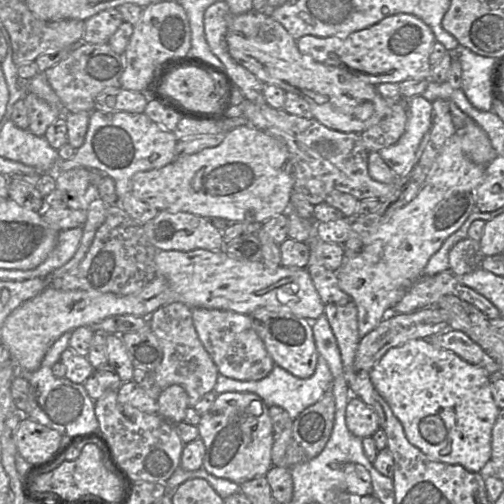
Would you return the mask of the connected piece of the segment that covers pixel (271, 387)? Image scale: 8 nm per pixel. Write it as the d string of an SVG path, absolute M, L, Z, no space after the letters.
M319 356L316 370L306 379L298 378L280 366L275 366L263 379L258 381L240 381L219 375L213 391L218 394L225 392L251 392L260 396L267 405L285 409L293 419L304 409L314 404L327 391L330 391L334 377L326 360Z

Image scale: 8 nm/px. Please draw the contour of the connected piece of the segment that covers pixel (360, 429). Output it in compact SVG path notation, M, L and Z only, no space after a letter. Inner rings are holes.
M358 397L349 400L345 421L349 431L360 438L372 436L380 429L377 413Z

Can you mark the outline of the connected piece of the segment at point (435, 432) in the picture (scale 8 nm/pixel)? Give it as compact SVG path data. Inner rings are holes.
M414 339L388 350L368 375L374 388L401 422L408 441L429 459L461 465L470 472L479 472L489 462L492 429L500 408L492 396L492 376L484 368L426 339Z

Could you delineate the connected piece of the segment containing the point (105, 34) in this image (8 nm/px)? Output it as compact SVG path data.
M118 8L104 10L85 20L82 41L91 44L106 43L122 22L123 18Z

